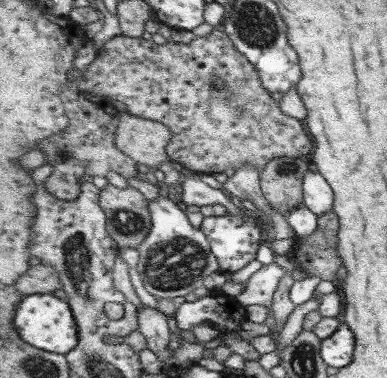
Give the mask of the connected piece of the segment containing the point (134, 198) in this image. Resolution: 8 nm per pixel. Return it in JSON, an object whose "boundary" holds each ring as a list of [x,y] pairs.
{"boundary":[[[107,184],[102,189],[100,197],[103,211],[106,211],[109,232],[114,242],[119,248],[132,248],[138,250],[150,236],[153,229],[152,212],[150,210],[150,200],[135,187],[130,185],[127,188],[117,188]]]}

